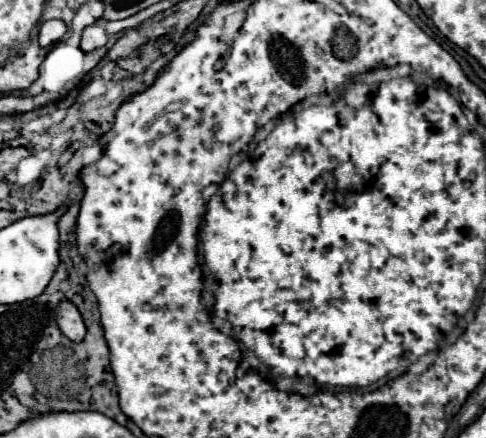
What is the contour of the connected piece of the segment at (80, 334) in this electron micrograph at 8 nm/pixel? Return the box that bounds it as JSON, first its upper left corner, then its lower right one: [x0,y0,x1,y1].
[56,302,86,342]

